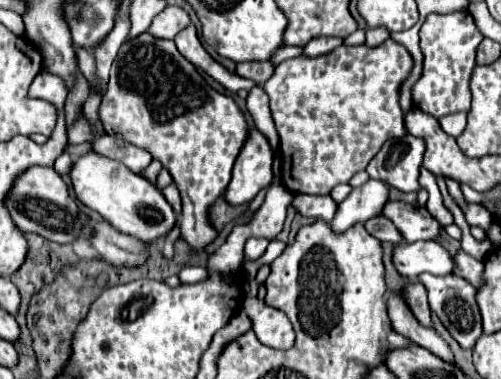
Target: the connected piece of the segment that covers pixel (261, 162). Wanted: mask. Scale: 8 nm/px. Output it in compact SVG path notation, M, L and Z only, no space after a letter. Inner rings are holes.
M251 129L249 139L235 161L235 171L227 191L223 193L223 199L233 207L251 203L261 189L271 185L273 181L271 163L273 151L267 139L257 129Z

